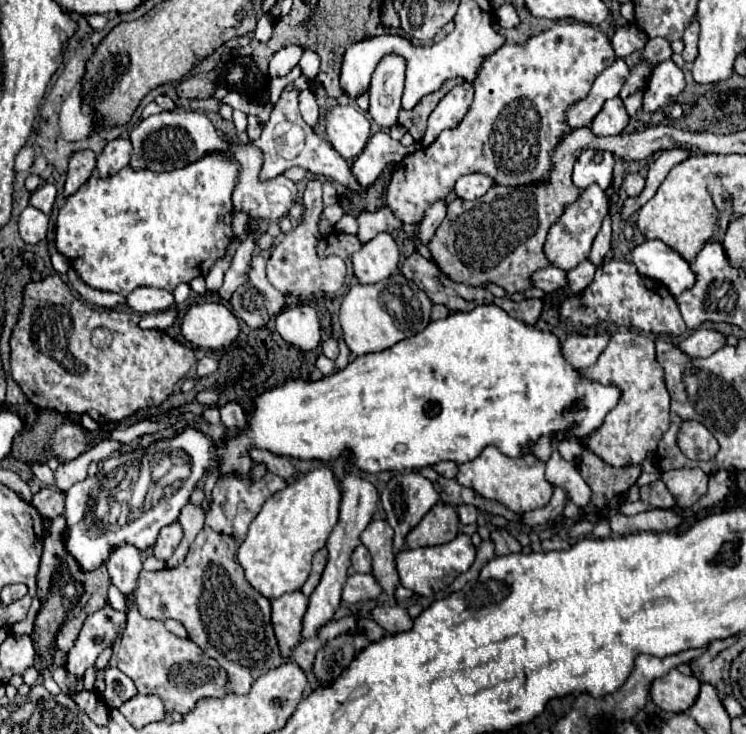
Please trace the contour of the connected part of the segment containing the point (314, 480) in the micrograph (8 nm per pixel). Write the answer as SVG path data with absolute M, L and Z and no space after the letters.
M327 466L313 468L307 474L301 474L285 490L275 492L251 522L249 534L237 552L247 582L265 598L277 598L299 590L311 572L313 554L325 546L337 524L339 504L341 490Z

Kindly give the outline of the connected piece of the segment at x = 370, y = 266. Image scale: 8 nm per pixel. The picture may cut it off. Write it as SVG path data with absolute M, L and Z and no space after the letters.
M377 234L353 254L353 270L359 284L377 284L389 278L399 262L399 250L391 234Z

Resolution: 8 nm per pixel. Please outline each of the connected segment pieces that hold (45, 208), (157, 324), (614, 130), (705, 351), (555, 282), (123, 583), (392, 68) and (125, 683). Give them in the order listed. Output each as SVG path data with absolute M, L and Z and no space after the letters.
M43 184L35 192L31 192L31 206L49 216L53 202L55 202L55 194L57 194L57 190L53 184Z
M167 308L163 312L155 312L155 314L143 314L139 326L141 328L155 328L155 330L167 330L177 316L177 308Z
M613 98L603 104L603 110L597 114L597 120L593 120L591 130L597 136L615 136L625 130L629 120L631 118L629 118L621 98Z
M695 330L689 338L679 342L679 348L689 356L711 356L725 346L725 336L717 330Z
M555 266L543 268L541 272L533 274L533 286L541 288L545 292L561 290L561 288L567 286L567 272L561 270L561 268L555 268Z
M121 544L113 548L107 558L107 570L111 582L123 594L131 594L135 590L137 574L141 570L141 552L133 544Z
M391 52L381 58L373 72L369 86L369 114L381 128L391 128L393 124L397 124L405 84L405 64L407 62L403 56Z
M107 668L105 672L105 692L103 698L109 708L119 708L123 702L137 694L137 688L129 676L125 676L119 668Z

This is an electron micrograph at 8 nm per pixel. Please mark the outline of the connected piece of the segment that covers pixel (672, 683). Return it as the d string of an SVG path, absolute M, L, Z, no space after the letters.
M669 670L661 680L651 684L653 702L665 712L687 712L701 690L701 682L695 676L685 676L679 670Z

